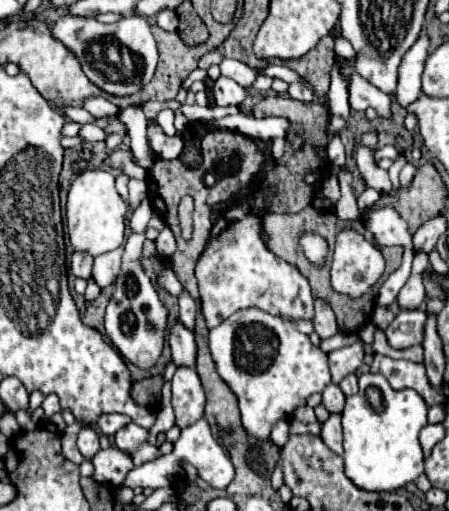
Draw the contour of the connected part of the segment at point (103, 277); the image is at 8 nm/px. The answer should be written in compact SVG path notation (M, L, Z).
M119 246L117 250L111 250L107 254L99 254L95 258L95 264L93 264L93 278L95 282L101 286L101 288L107 288L115 282L117 278L117 272L121 268L121 256L123 256L123 248Z

